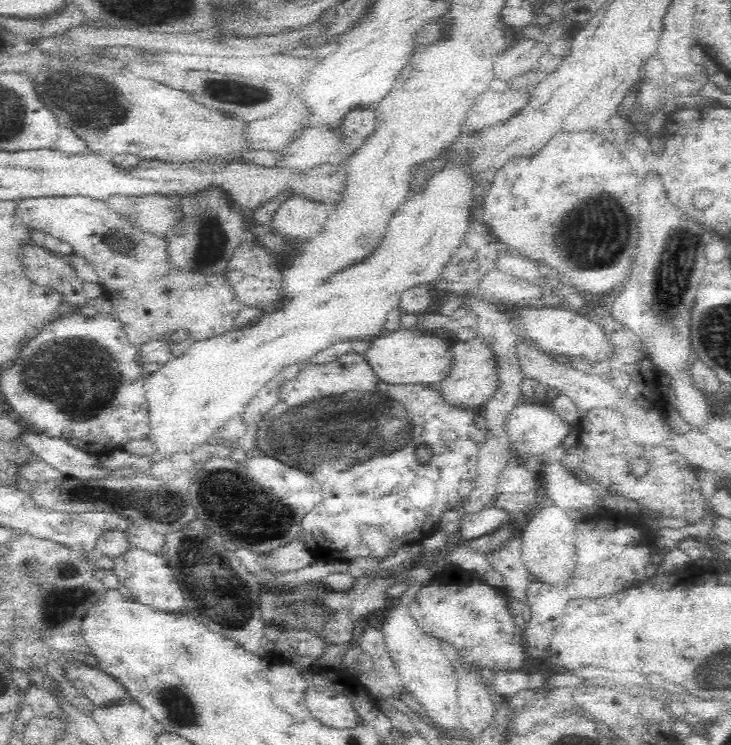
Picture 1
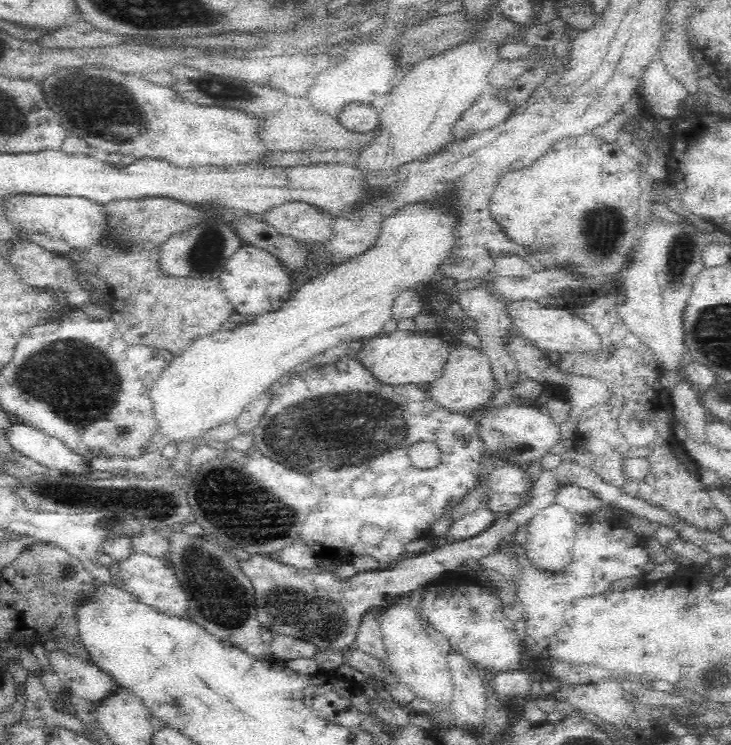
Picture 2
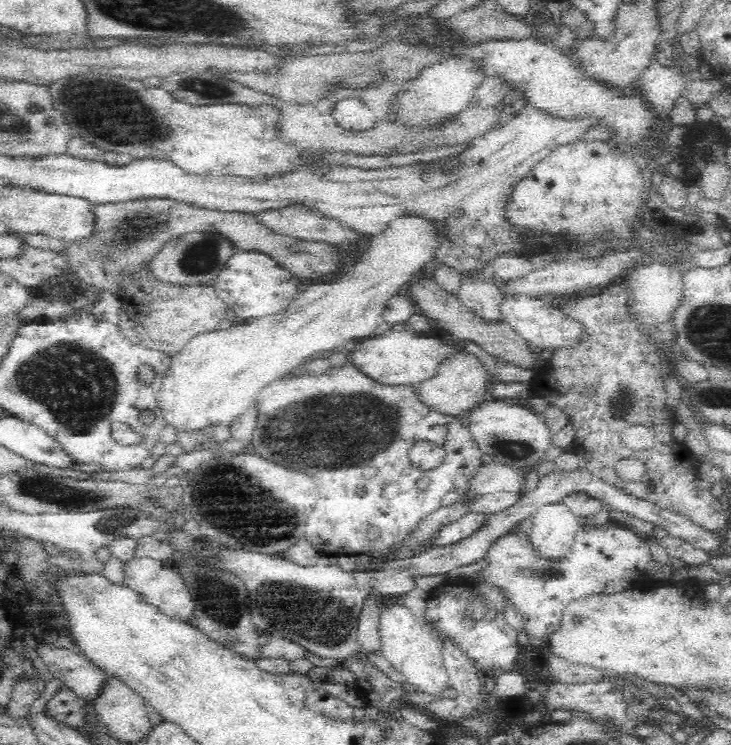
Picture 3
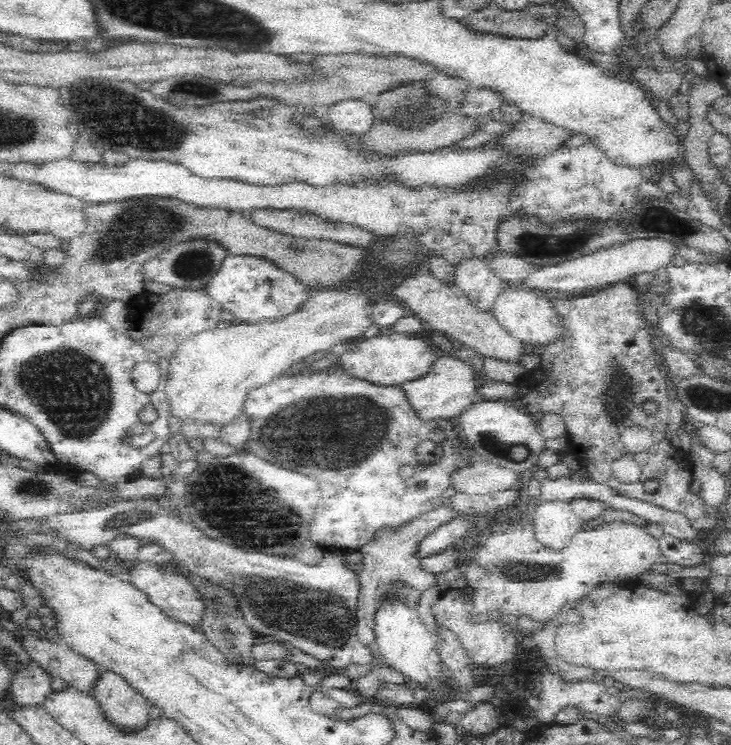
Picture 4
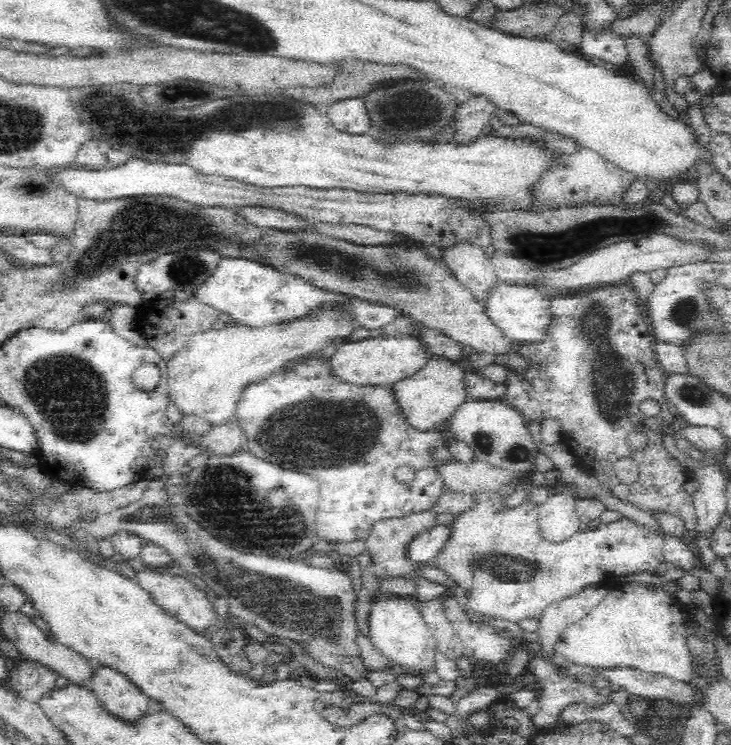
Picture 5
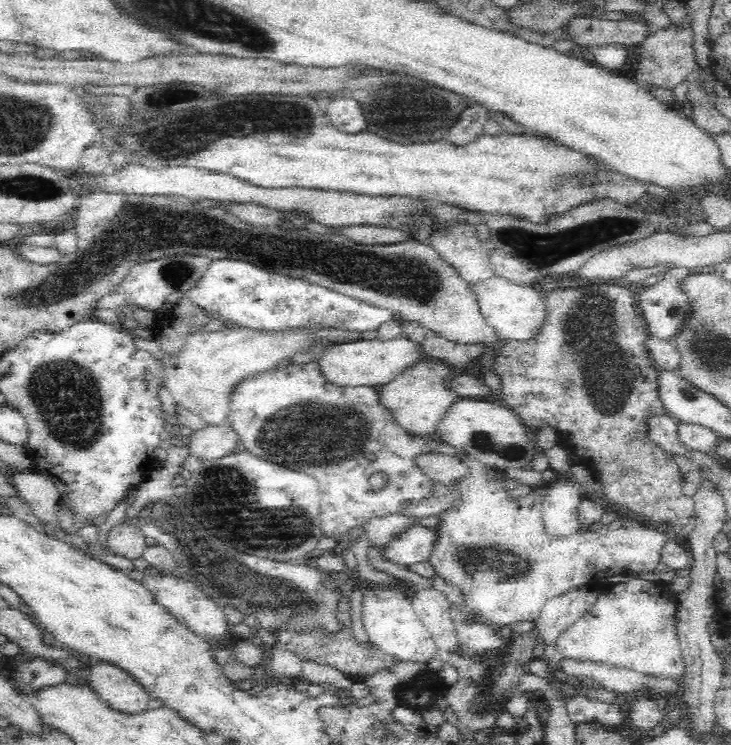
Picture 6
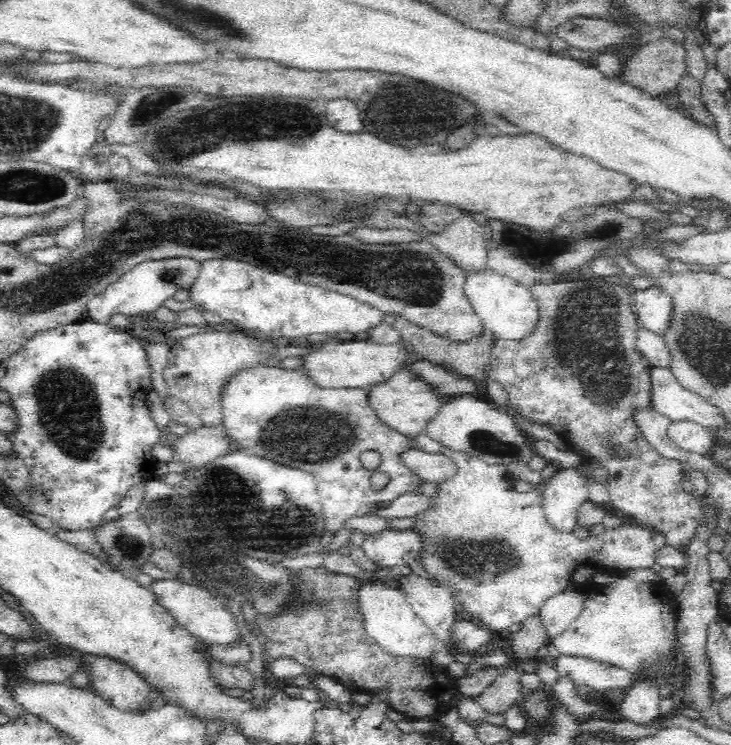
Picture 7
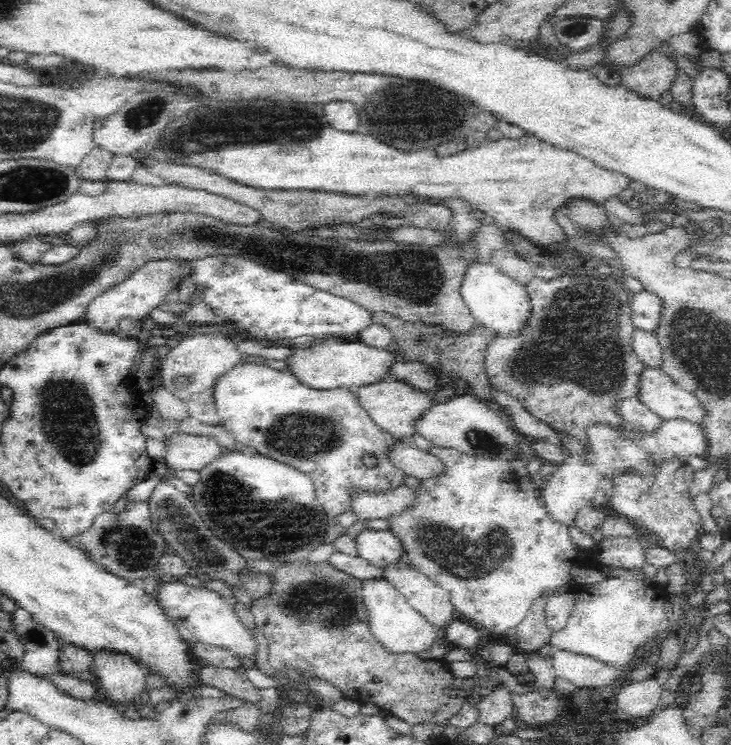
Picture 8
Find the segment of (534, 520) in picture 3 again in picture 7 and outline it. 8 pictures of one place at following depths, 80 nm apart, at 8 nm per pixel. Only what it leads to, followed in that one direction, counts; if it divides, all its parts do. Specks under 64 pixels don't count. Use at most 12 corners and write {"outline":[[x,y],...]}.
{"outline":[[560,469],[542,486],[546,522],[572,533],[589,501],[580,469]]}

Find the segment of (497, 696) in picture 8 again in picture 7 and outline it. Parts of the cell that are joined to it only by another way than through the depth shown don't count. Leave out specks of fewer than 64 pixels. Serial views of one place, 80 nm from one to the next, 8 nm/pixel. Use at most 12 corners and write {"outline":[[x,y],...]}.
{"outline":[[516,668],[503,672],[474,698],[490,715],[524,701]]}

